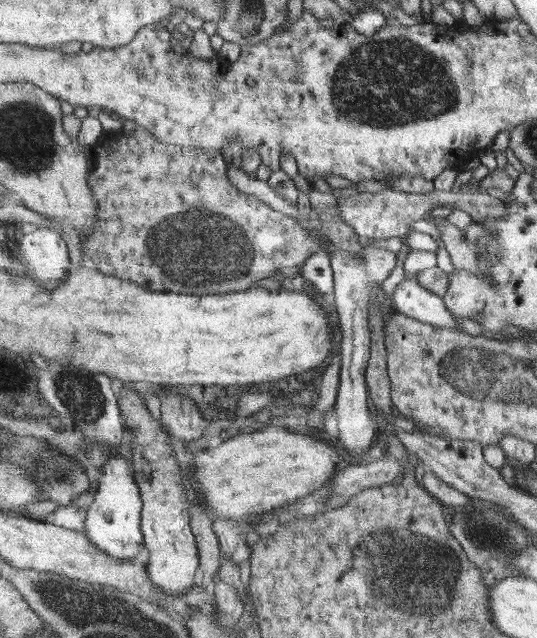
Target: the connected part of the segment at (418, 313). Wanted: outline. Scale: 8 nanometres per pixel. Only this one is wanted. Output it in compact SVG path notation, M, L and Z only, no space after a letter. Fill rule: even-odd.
M404 278L396 286L391 299L399 313L436 327L461 330L455 323L457 316L446 307L444 297L427 290L418 279Z

